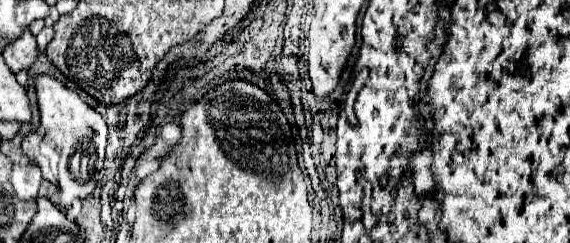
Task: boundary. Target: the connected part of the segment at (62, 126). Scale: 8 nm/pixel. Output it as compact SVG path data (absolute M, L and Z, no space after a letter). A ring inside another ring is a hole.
M49 74L35 76L35 92L41 122L35 132L29 132L23 142L23 154L41 166L43 178L53 182L61 196L61 206L69 208L75 198L85 198L97 184L97 172L103 166L107 124L101 114L91 108L77 92L67 90L61 80Z

